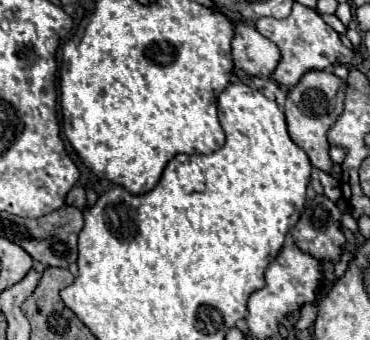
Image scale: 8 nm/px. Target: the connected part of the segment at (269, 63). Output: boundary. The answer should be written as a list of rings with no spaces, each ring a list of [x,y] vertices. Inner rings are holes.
[[[233,22],[233,30],[231,52],[235,68],[247,76],[269,76],[281,58],[279,48],[247,22]]]

